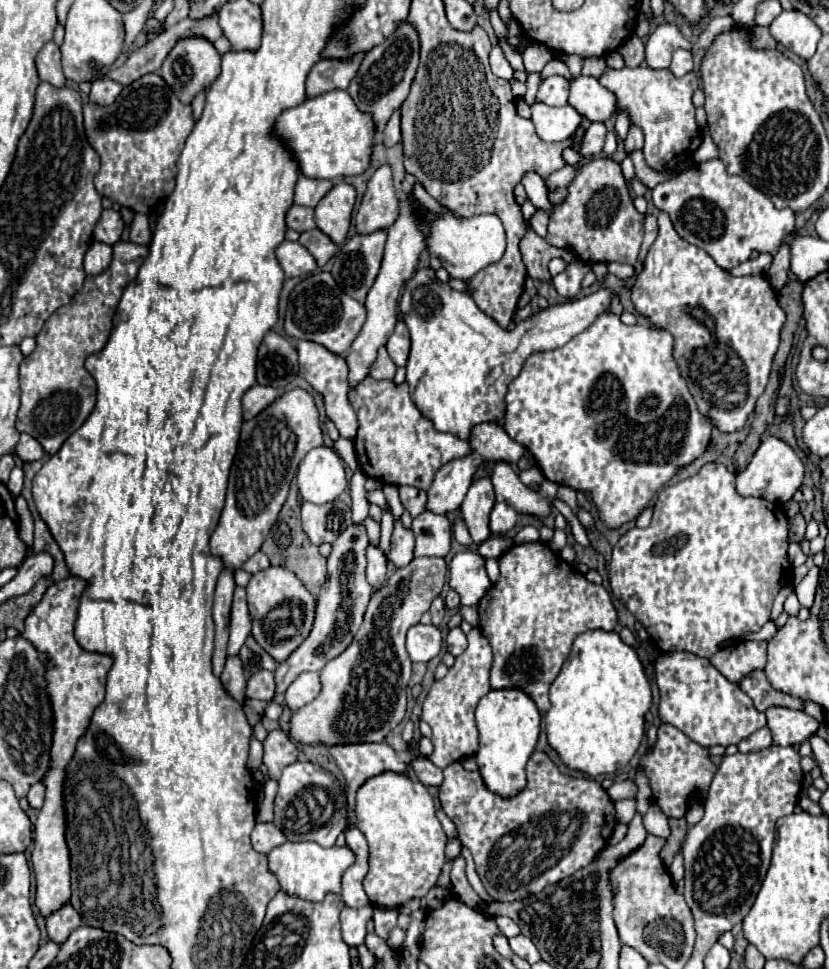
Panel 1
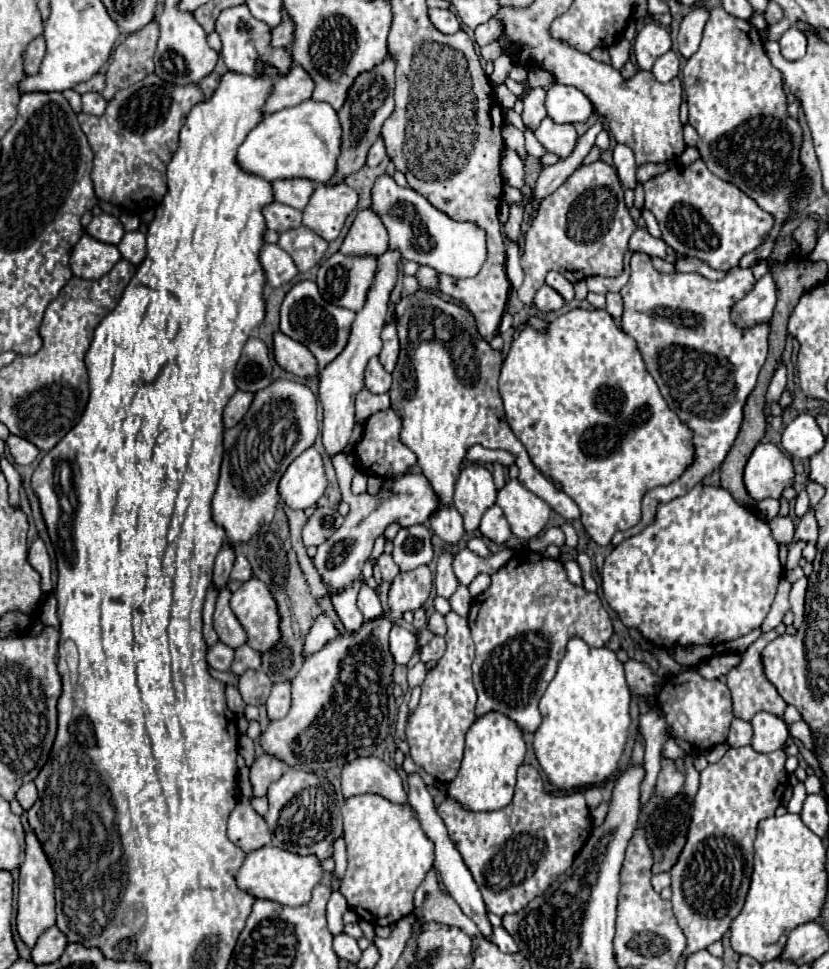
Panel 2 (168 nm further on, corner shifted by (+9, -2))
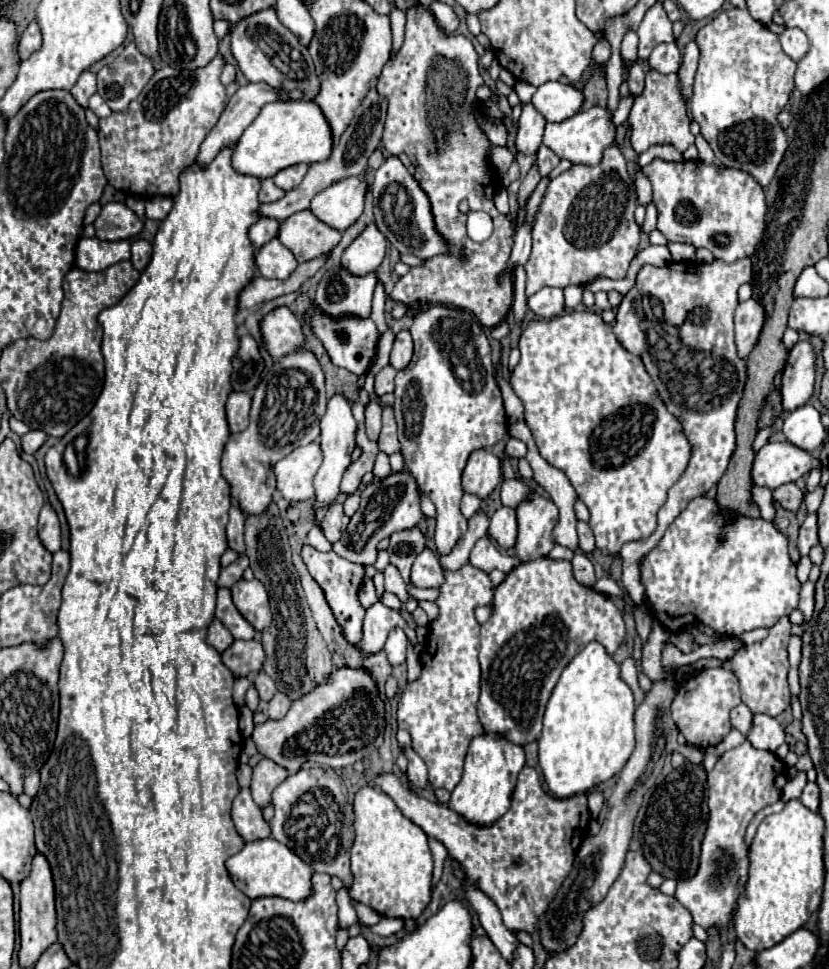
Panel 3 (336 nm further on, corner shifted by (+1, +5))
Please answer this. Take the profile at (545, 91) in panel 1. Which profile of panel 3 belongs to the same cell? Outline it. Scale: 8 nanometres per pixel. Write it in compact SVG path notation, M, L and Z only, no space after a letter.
M530 103L524 105L520 115L520 129L516 137L516 151L524 155L534 155L542 145L544 125L546 121L542 121L542 115Z

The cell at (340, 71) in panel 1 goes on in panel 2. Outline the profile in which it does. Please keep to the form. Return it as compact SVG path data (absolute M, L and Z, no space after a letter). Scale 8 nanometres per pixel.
M292 62L290 72L284 74L274 84L274 92L266 102L264 114L272 114L282 108L296 106L296 104L312 98L312 92L314 92L314 80L298 62Z

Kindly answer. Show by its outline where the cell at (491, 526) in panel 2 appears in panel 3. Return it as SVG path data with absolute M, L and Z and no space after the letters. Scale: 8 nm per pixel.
M500 507L490 519L490 537L502 547L510 549L516 543L518 527L516 527L516 511L510 507Z

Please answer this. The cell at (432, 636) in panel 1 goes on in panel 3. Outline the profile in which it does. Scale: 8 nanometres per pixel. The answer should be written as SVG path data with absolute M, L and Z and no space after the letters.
M392 629L388 635L388 641L386 641L386 647L384 647L388 663L392 667L406 661L406 645L408 645L406 633L402 629Z

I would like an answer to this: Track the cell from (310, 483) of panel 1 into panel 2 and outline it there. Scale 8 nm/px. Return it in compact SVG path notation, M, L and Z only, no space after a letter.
M308 448L286 468L278 490L286 506L304 510L316 506L316 502L324 496L326 486L328 478L322 454L316 448Z

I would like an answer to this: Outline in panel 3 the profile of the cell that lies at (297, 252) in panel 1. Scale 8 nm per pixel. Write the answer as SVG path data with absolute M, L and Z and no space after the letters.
M272 239L270 243L262 245L254 255L258 273L266 279L286 279L296 269L294 255L278 241Z

